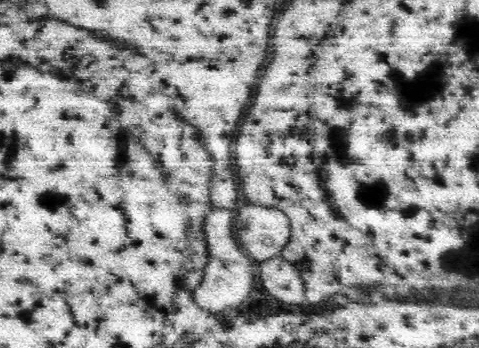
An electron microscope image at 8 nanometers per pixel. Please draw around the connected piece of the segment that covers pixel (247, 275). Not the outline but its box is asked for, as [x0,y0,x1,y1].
[194,206,254,313]

